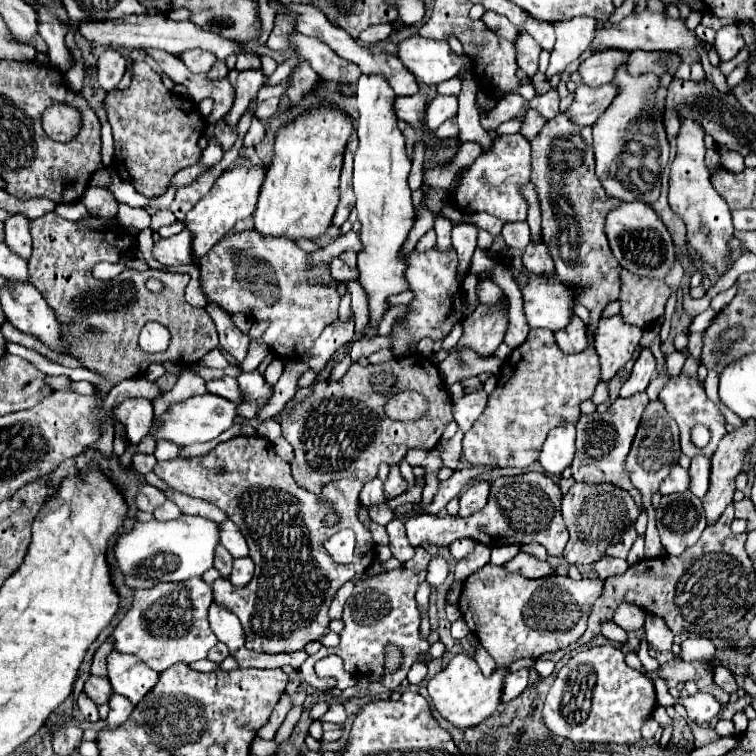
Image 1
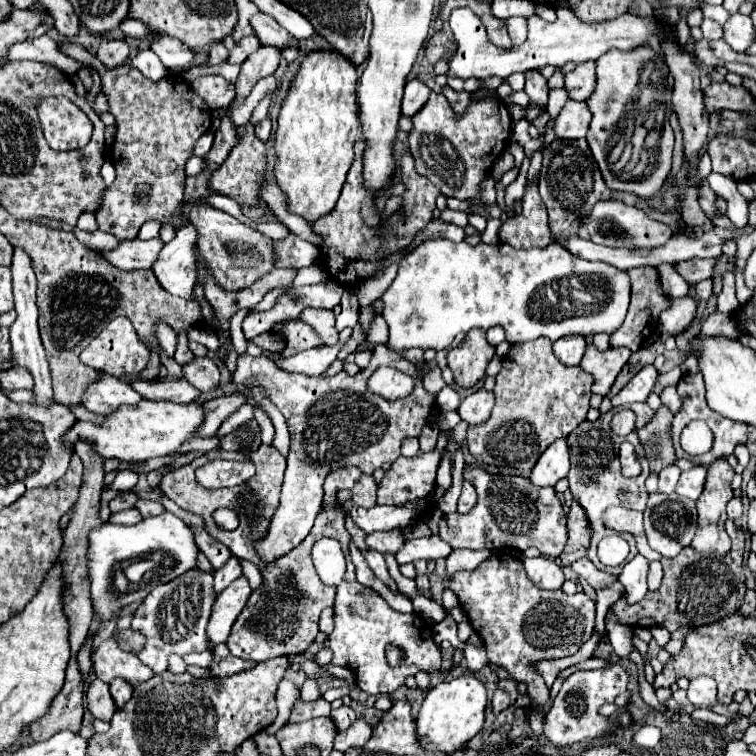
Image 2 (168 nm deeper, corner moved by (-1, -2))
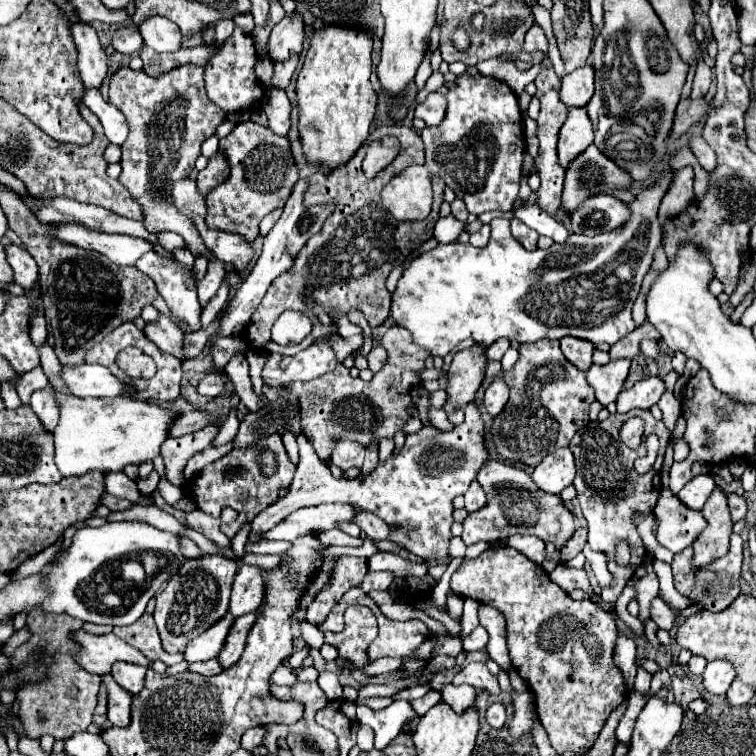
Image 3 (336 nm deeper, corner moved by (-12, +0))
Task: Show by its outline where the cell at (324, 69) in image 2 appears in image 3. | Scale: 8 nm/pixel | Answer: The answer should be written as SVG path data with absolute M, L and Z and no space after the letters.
M324 26L312 36L312 44L296 82L300 110L298 132L304 158L310 166L322 166L326 172L346 166L370 136L370 122L378 100L370 84L370 72L372 38L368 32Z

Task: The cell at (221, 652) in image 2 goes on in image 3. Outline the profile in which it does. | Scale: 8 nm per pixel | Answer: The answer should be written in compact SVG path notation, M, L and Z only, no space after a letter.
M212 658L212 660L204 660L204 662L196 662L196 664L190 664L190 670L192 672L198 672L202 676L214 676L218 672L222 672L222 664L218 658Z

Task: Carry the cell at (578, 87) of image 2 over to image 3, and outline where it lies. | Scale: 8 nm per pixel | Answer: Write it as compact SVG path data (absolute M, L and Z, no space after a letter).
M586 64L562 78L560 98L570 108L586 106L594 92L594 66Z

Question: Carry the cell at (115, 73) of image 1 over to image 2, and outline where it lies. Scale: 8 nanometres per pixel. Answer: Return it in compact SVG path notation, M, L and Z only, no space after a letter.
M117 38L117 40L105 40L105 42L101 42L101 46L97 50L97 58L105 66L115 68L115 66L125 64L129 60L129 46L121 38Z

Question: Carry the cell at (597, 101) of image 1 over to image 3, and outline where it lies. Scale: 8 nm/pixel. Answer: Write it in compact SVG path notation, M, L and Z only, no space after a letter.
M570 108L566 122L560 128L558 140L558 160L560 164L568 164L572 156L578 156L594 142L594 130L586 108Z

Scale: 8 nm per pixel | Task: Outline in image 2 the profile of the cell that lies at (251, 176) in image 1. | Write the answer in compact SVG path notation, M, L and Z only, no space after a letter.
M189 224L177 230L175 240L161 248L157 262L153 262L151 266L163 290L167 290L173 296L191 300L193 286L197 282L195 252L197 252L197 232L193 224Z

